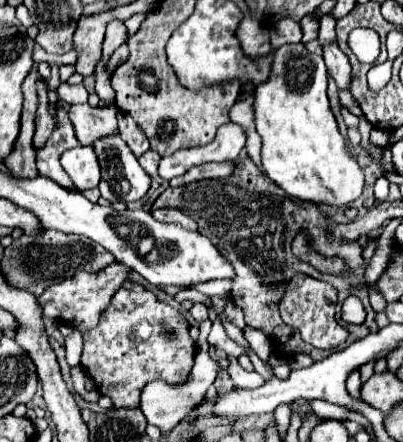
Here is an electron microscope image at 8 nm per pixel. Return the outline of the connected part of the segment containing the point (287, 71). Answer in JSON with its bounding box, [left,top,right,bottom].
[255,43,363,207]

